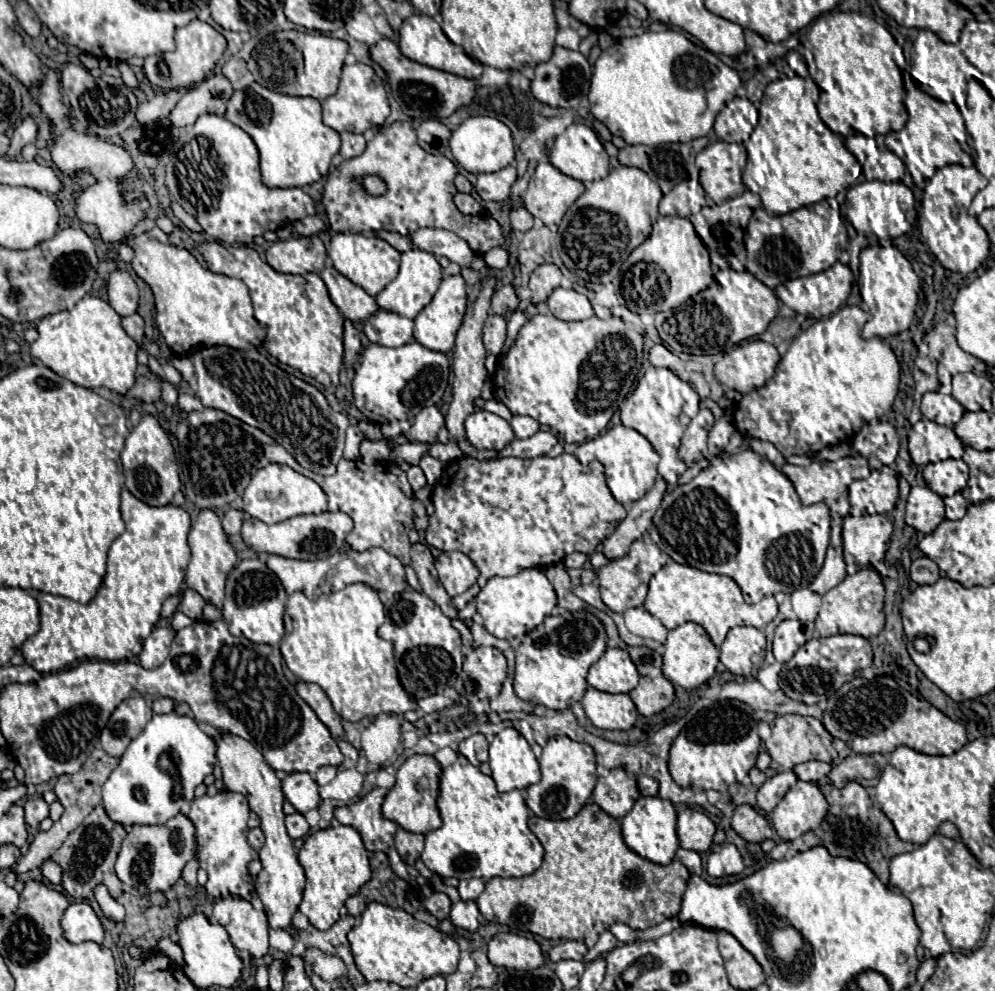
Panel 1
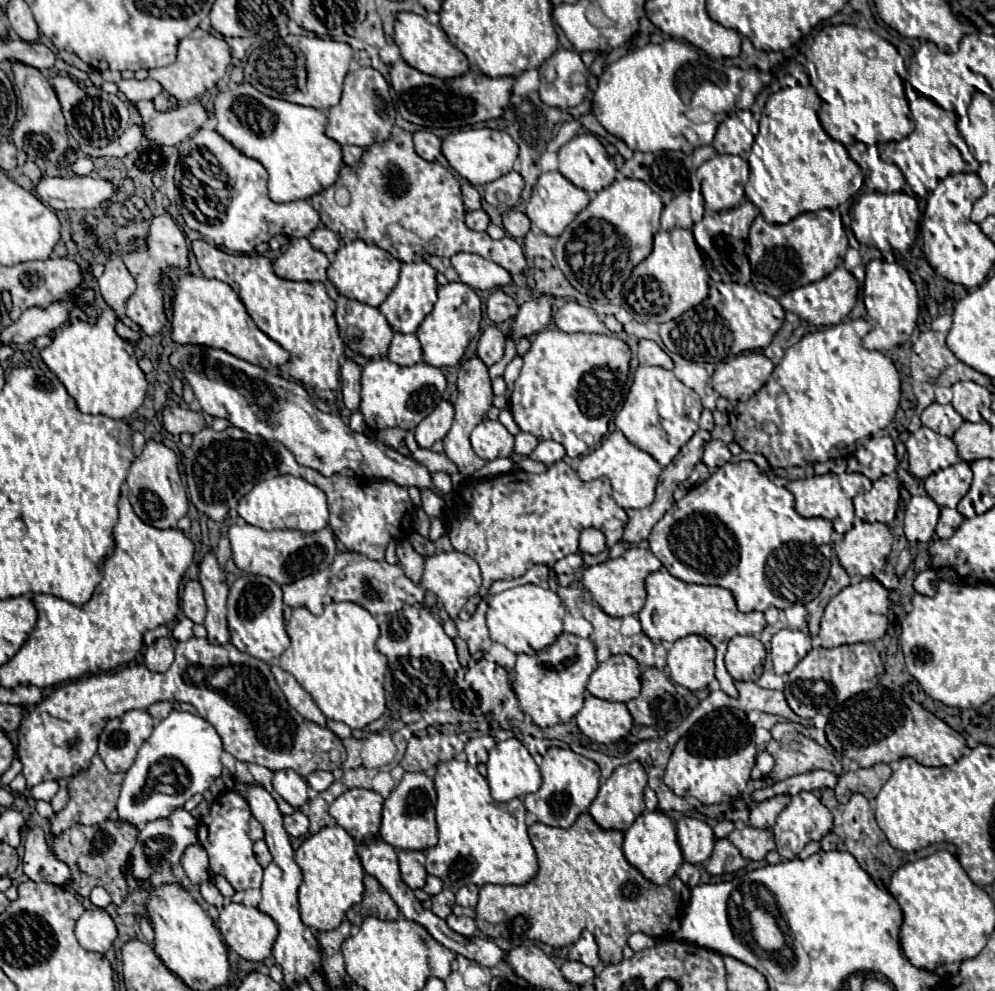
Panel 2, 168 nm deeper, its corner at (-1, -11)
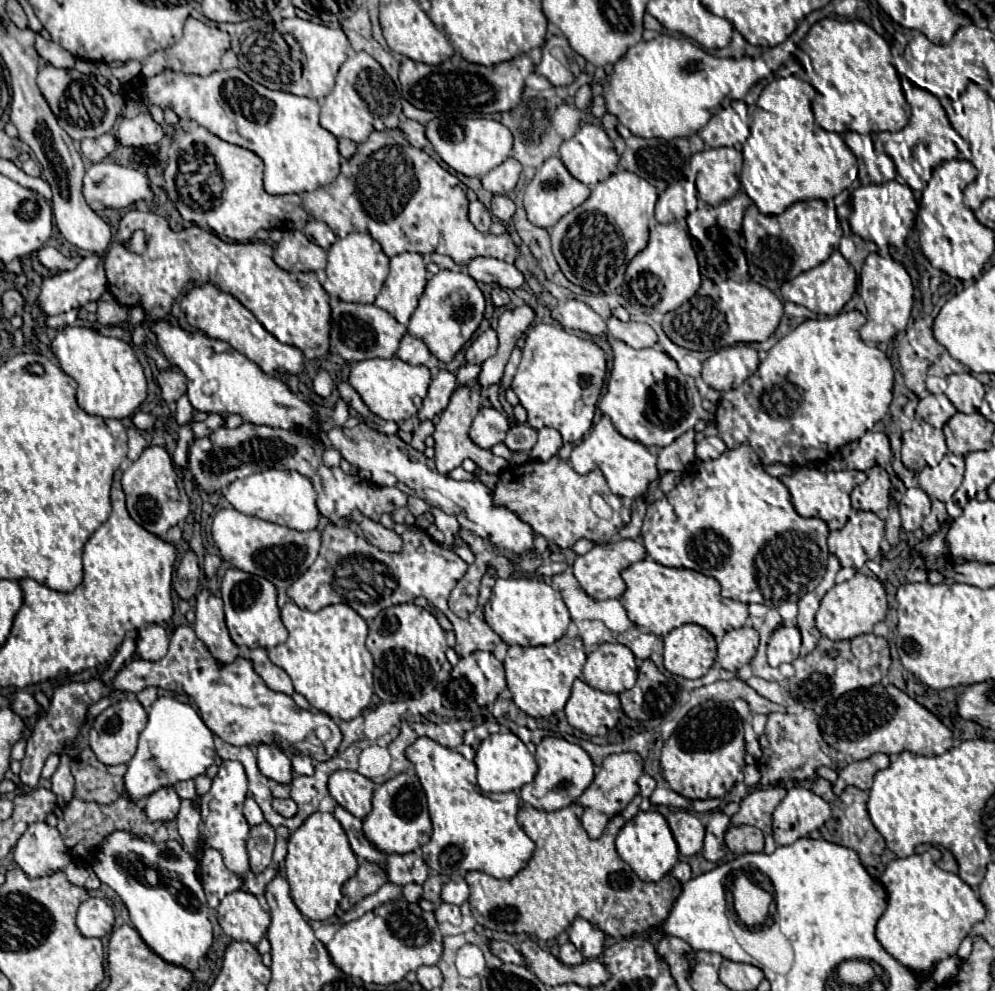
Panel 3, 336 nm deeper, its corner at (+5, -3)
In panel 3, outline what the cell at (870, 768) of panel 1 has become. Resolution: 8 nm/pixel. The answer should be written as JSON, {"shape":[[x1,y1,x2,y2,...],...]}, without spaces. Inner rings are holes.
{"shape":[[873,754,871,758,847,764,843,770,839,770,839,778,833,784,833,792,839,796,847,786,857,786,861,790,869,790,873,784,875,772,887,768,889,762,891,760,887,754]]}

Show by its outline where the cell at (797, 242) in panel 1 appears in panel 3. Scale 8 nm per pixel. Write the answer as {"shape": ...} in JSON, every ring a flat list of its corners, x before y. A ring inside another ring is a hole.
{"shape":[[824,200,795,202,777,215,761,214,751,204,745,210,742,234,747,240,745,254,751,278,771,290,779,290,783,282,819,266,823,260,827,260,827,256,831,256,835,248,839,248,841,224,836,208]]}

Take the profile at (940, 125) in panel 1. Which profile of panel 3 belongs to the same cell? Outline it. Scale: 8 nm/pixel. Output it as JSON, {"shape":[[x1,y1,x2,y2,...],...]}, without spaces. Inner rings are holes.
{"shape":[[905,76,901,78,901,86,903,86,905,98,907,98,907,102,911,106,909,126,905,126,899,132,881,132,879,134,879,138,885,144,885,152,889,154,889,158,893,160,893,164,897,168,897,174,901,174,901,178,907,182,907,172,917,170,917,174,923,180,929,182,935,166,939,166,941,162,947,162,951,158,969,160,971,158,969,144,953,130,951,122,947,120,947,114,945,114,943,106,939,104,939,100,931,92,915,86],[911,152,913,152,913,156,911,156]]}

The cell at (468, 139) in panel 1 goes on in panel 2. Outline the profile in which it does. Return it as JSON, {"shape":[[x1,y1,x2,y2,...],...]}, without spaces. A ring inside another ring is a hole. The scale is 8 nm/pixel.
{"shape":[[491,128,455,132,443,140,443,156,447,158,451,168,455,168,473,186,487,184,487,182,493,182,493,180,509,174,513,168,513,162,517,158,517,152,519,152,519,148,507,132,491,130]]}

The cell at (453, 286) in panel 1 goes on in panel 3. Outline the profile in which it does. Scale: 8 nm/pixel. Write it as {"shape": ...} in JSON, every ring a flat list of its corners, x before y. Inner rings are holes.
{"shape":[[439,270,439,274,427,280,425,292,419,298,419,306,413,312,407,332,427,344,431,354,441,362,451,362,455,354,469,342,485,314,485,296,479,290,477,282,465,272]]}

